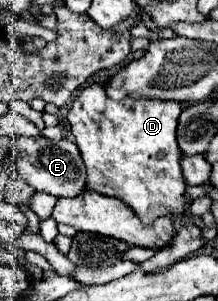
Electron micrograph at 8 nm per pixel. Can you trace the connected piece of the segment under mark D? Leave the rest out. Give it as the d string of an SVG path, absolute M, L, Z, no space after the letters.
M103 84L87 86L73 102L67 124L73 134L75 144L79 146L81 158L87 168L87 190L99 192L103 196L119 198L125 202L145 226L151 226L161 216L181 214L187 210L191 200L185 196L187 182L181 174L181 148L177 146L177 120L181 114L179 102L161 102L161 100L143 100L137 96L127 96L123 100L111 100L105 94Z

